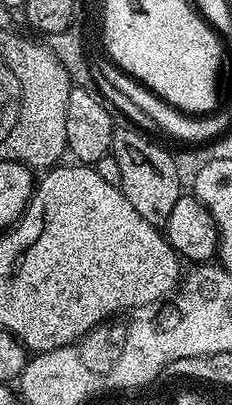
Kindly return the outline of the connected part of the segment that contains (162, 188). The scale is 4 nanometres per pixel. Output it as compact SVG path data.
M116 128L111 144L110 156L117 159L121 166L121 183L125 199L133 203L133 207L149 223L166 226L169 215L181 195L179 189L179 169L175 166L175 157L167 149L162 149L155 141L150 141L143 133L135 129Z

